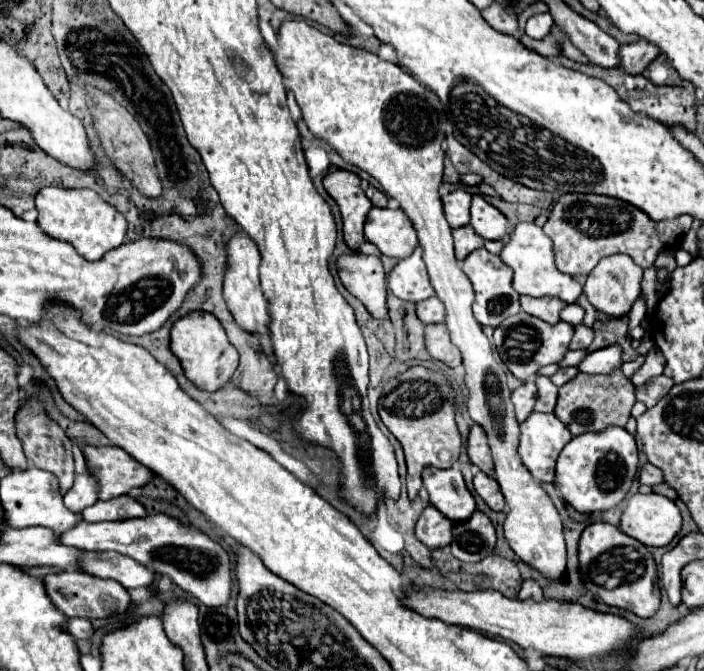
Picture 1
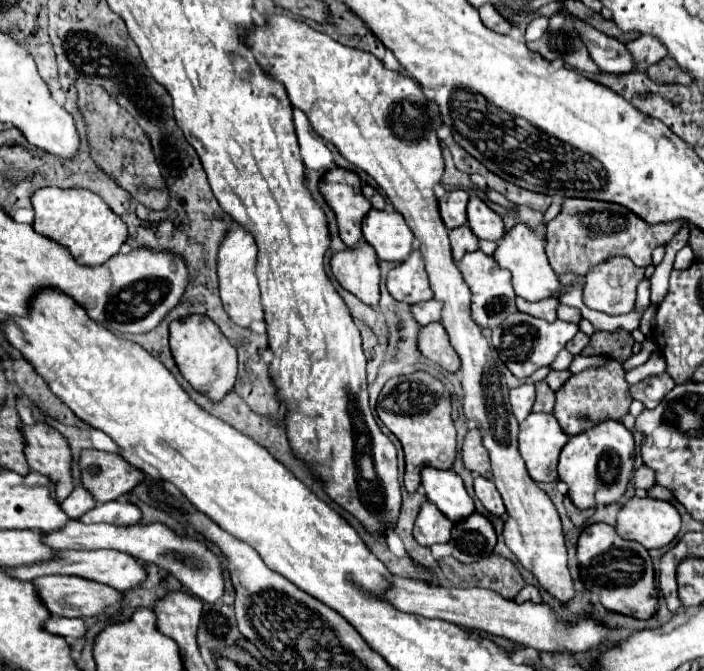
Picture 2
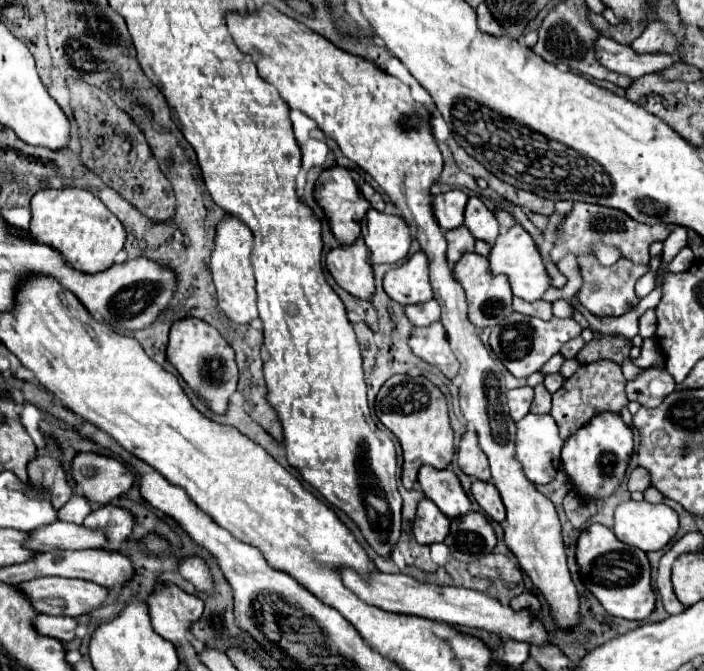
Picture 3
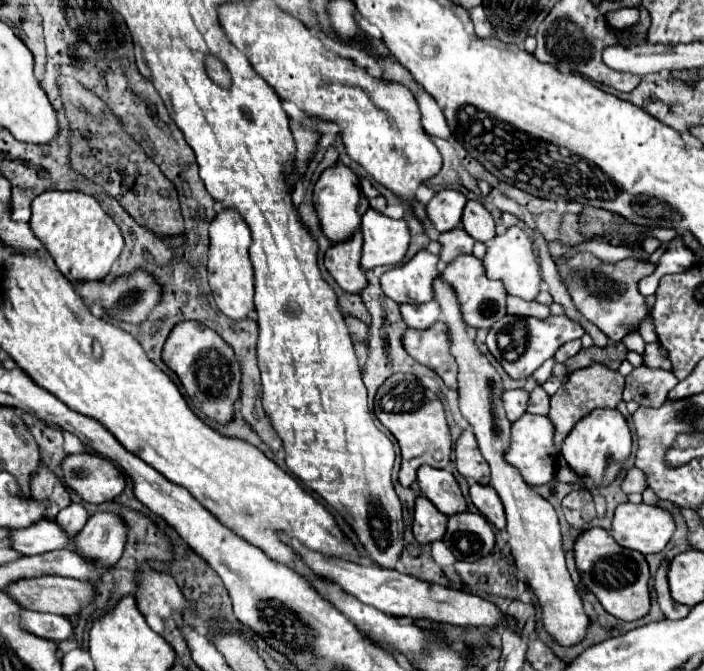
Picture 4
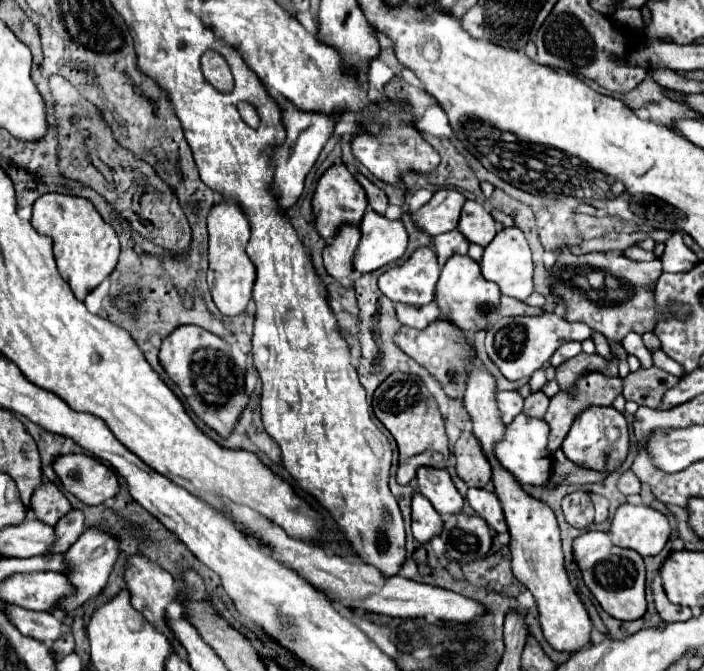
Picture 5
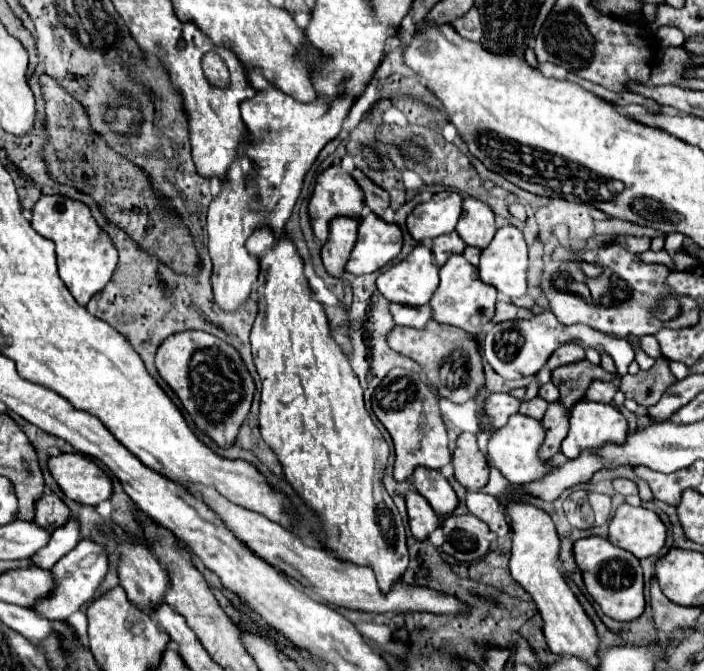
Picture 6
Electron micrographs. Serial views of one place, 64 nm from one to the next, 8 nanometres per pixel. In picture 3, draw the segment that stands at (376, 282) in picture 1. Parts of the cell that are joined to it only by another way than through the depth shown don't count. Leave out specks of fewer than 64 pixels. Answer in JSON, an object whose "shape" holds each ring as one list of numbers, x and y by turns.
{"shape":[[362,238,356,240,356,244,330,250,326,256,326,266,340,288,356,298,372,300,376,292,374,270,370,264,370,250]]}

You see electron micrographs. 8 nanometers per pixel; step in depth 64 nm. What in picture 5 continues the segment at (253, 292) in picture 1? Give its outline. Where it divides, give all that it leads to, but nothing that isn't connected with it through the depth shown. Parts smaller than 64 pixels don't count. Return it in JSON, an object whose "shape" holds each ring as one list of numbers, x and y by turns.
{"shape":[[220,200,208,214,208,236,210,236,210,250,208,250,208,286,214,298,214,304,224,316,238,316,246,312,248,302,252,300,252,286,256,278,254,264,246,254,246,244,250,238,250,226,236,202]]}

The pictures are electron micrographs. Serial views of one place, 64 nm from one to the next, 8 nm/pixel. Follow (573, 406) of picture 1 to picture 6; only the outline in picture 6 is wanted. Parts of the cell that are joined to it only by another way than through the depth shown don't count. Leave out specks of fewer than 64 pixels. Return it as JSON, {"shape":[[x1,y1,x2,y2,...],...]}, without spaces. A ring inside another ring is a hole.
{"shape":[[594,380,586,394,584,394,584,400,592,400,592,402,604,402,604,404,610,404,614,394,620,390,620,386,616,382,602,382,602,380],[560,400,552,402,542,418,542,424,546,428,546,438,544,444,540,448,540,458,544,462,550,462,550,458,560,452,560,444,564,440,564,436,568,434,568,426,570,426,570,410,572,408,564,408,564,404]]}

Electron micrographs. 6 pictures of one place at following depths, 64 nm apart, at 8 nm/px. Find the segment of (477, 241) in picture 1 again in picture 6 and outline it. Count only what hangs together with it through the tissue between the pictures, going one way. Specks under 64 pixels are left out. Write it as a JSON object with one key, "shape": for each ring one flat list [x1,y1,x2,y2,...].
{"shape":[[458,232,442,234,442,236,432,240,432,252,434,252,434,260,438,266,442,266,452,254,462,254,464,248,466,248,466,244,458,236]]}

